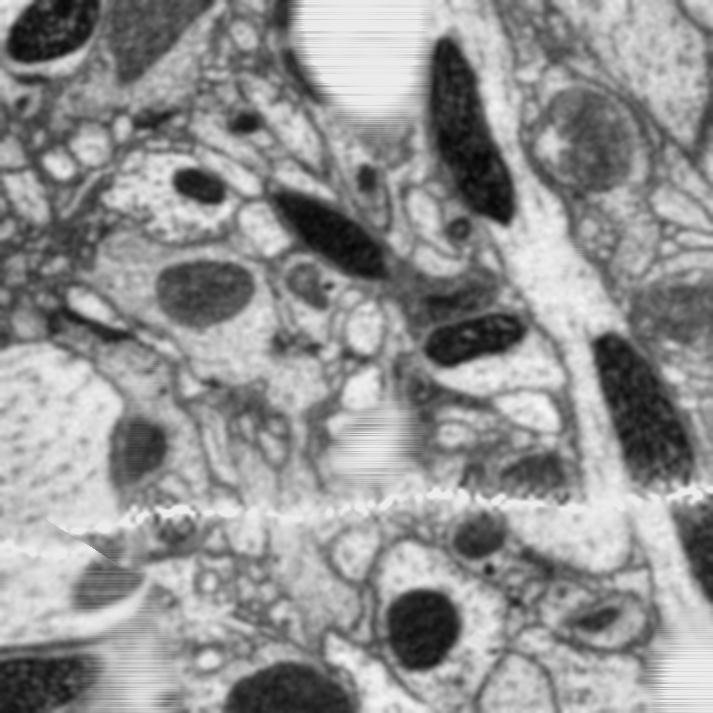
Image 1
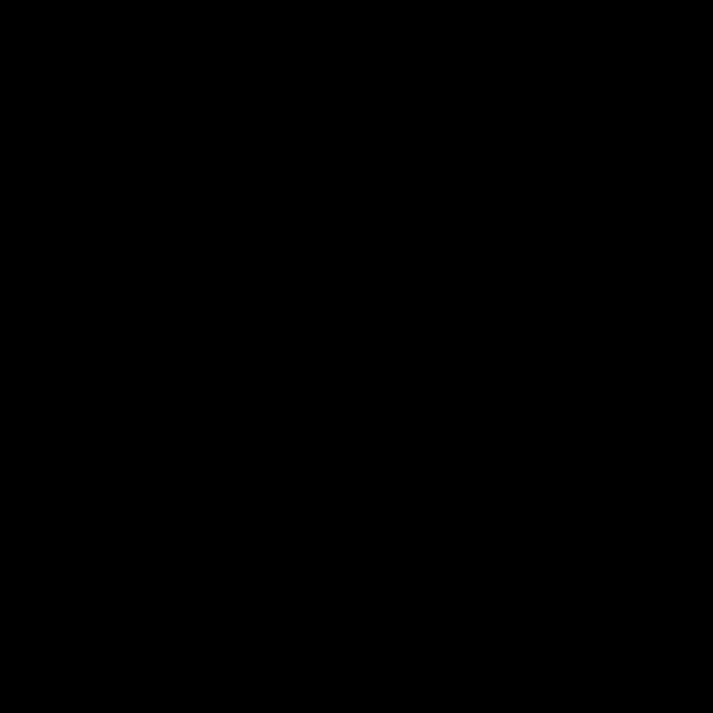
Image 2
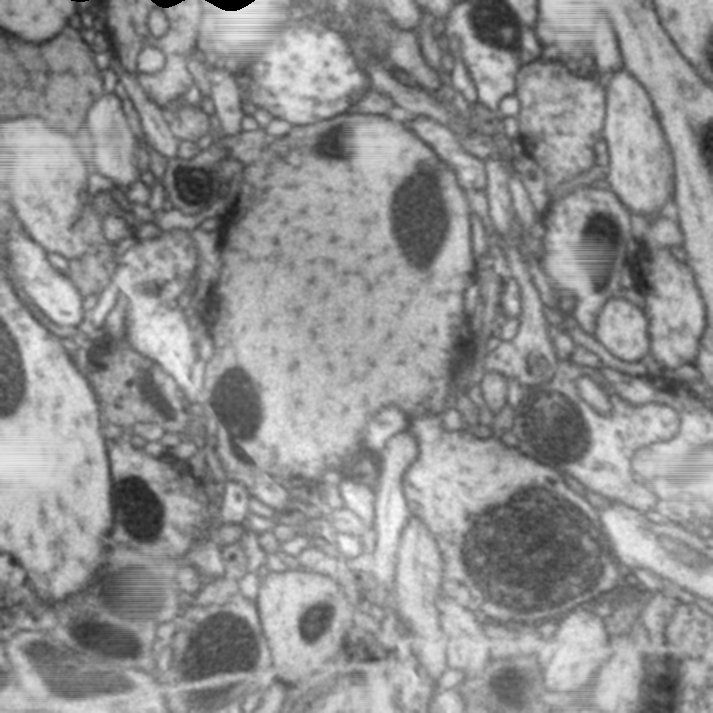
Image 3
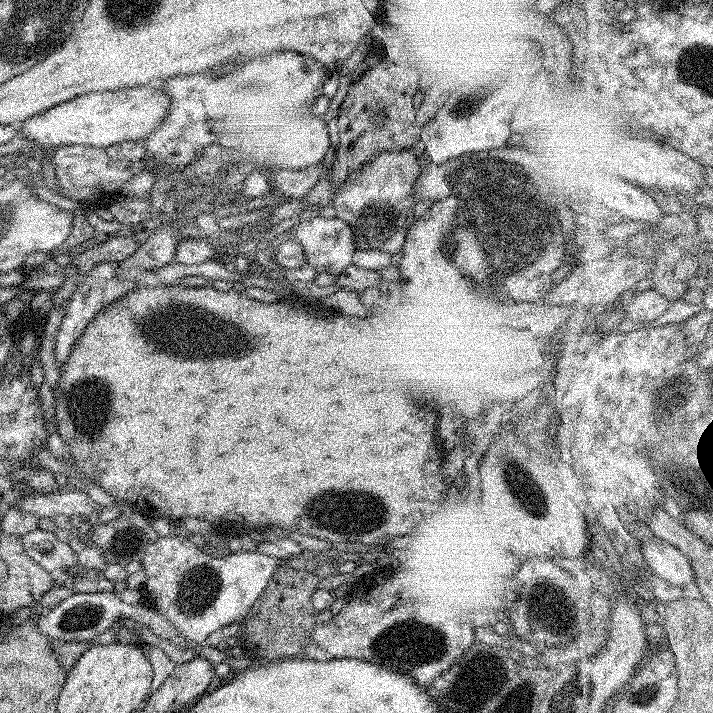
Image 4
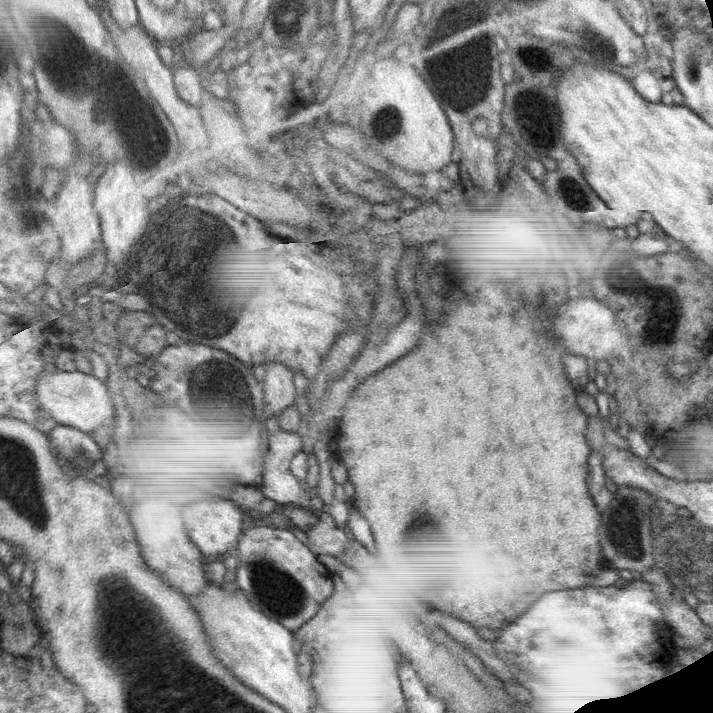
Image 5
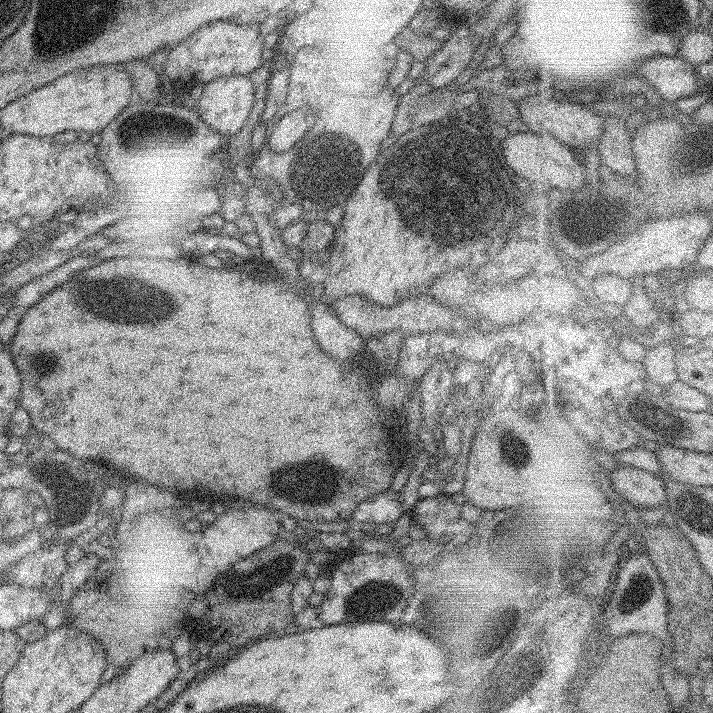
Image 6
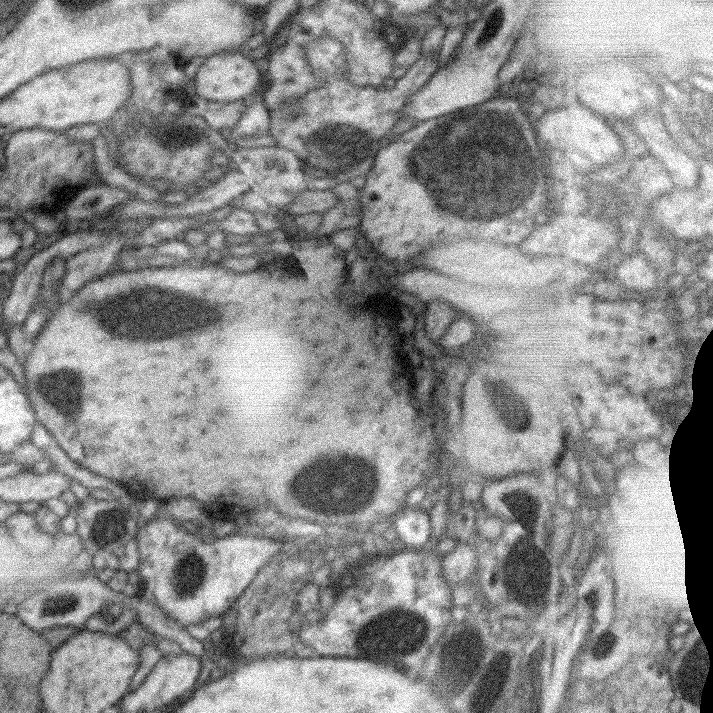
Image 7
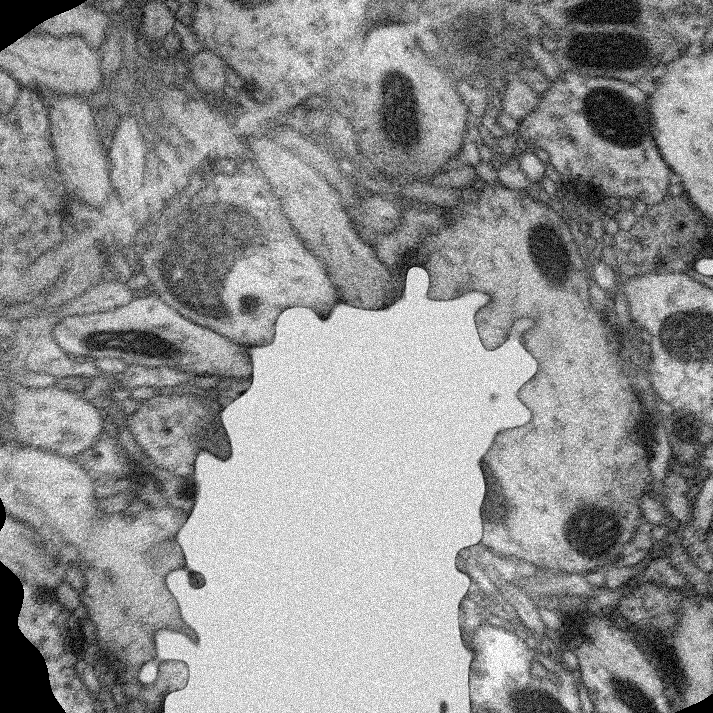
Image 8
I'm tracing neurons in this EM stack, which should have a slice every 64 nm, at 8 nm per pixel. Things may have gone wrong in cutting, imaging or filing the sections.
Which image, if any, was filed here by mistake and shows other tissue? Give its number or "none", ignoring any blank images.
1

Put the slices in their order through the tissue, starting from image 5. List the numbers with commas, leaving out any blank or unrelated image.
5, 6, 3, 7, 4, 8

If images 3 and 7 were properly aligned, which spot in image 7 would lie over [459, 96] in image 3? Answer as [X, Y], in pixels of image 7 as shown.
[3, 276]

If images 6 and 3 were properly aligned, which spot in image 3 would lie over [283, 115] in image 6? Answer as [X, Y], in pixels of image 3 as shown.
[609, 389]

